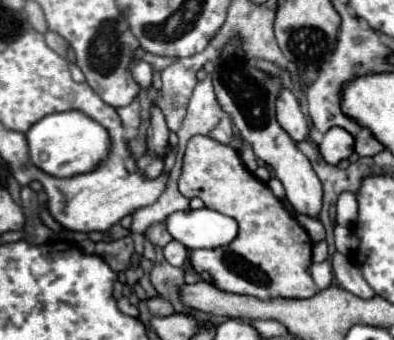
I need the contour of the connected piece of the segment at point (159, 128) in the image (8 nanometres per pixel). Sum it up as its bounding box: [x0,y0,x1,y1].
[148,106,168,154]

